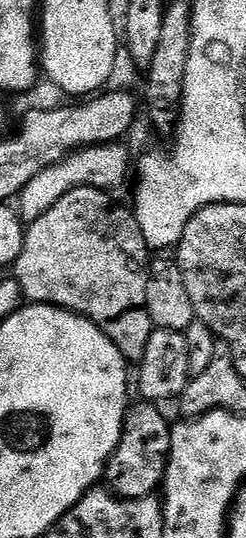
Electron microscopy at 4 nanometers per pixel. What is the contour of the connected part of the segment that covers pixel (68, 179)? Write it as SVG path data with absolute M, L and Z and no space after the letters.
M108 143L76 150L59 163L51 165L39 175L34 176L17 198L17 211L20 220L31 224L49 211L49 208L57 203L57 199L63 198L69 191L81 186L115 191L115 188L124 181L131 161L128 149L122 145L121 143Z

